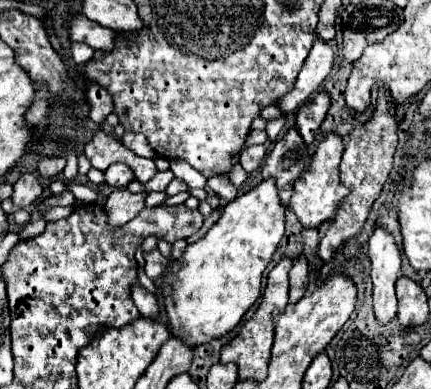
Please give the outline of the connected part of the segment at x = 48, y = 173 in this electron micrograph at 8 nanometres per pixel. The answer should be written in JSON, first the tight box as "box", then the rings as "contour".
{"box":[36,157,66,179],"contour":[[[50,157],[50,159],[42,159],[36,167],[36,173],[42,177],[42,179],[54,179],[62,173],[66,161],[62,157]]]}

